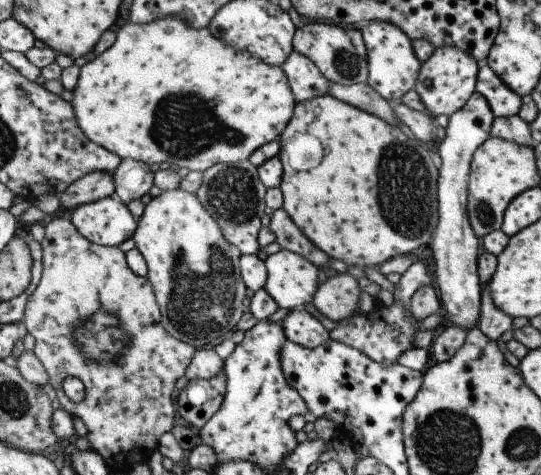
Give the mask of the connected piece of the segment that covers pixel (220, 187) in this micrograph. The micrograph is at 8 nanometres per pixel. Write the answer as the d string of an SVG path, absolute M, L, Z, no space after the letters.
M250 159L237 163L220 163L205 170L202 186L196 196L204 208L218 222L224 236L240 248L244 255L260 252L258 232L262 228L262 216L267 212L267 186L259 177L259 167Z

